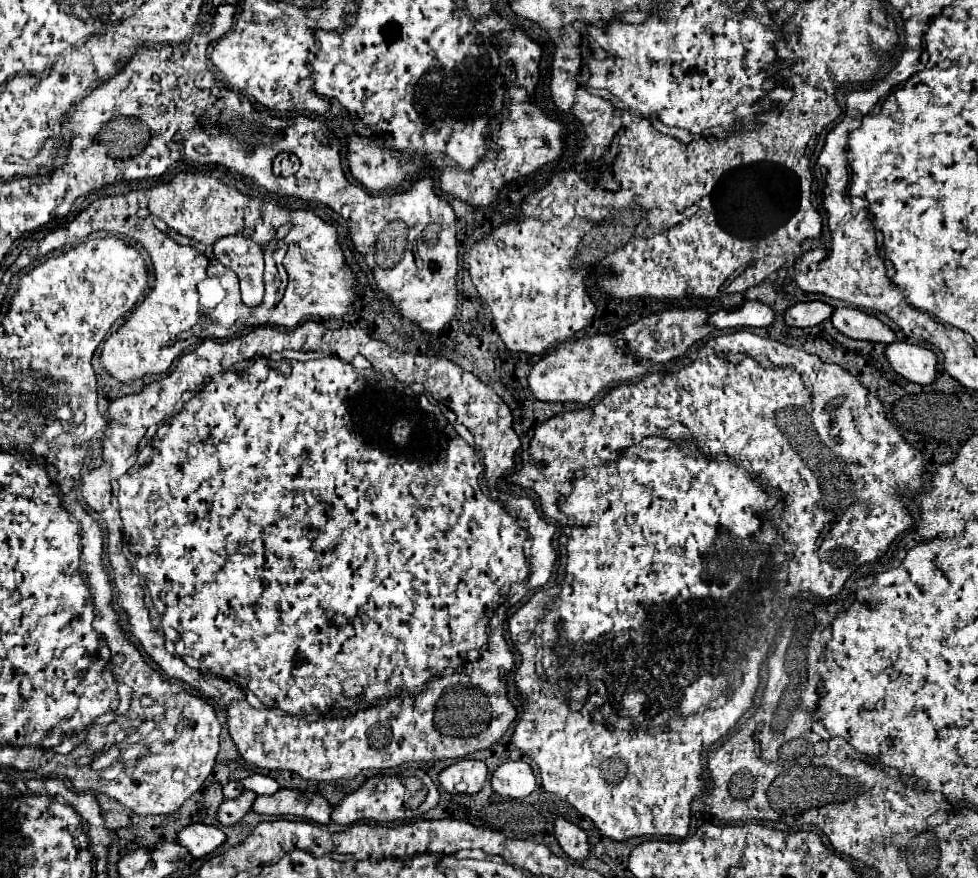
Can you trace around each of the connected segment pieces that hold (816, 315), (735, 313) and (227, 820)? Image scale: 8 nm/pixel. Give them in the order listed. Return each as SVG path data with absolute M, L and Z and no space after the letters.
M823 301L797 303L787 309L785 323L791 327L815 327L833 315L833 307Z
M745 301L737 309L723 309L709 317L709 323L713 323L719 329L727 327L765 327L771 325L775 319L775 313L769 305L761 301Z
M243 791L237 799L223 801L223 805L219 807L219 813L217 813L219 823L221 825L235 825L235 823L239 823L245 817L245 813L251 811L251 805L253 805L255 797L257 795L251 793L251 791Z

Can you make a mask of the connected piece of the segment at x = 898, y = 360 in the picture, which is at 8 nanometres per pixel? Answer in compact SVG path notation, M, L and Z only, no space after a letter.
M903 341L887 345L887 359L893 369L911 383L931 385L937 375L937 355L931 349Z

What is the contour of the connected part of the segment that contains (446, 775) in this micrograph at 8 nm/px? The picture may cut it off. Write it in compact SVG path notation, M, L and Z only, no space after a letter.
M457 761L441 771L439 783L451 794L479 793L487 779L487 765L483 761Z

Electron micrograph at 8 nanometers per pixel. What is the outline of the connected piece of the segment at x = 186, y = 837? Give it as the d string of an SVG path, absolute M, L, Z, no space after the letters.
M203 823L187 825L177 837L177 841L183 843L189 849L189 853L197 859L219 849L225 843L225 839L227 839L227 835L219 827L203 825Z

